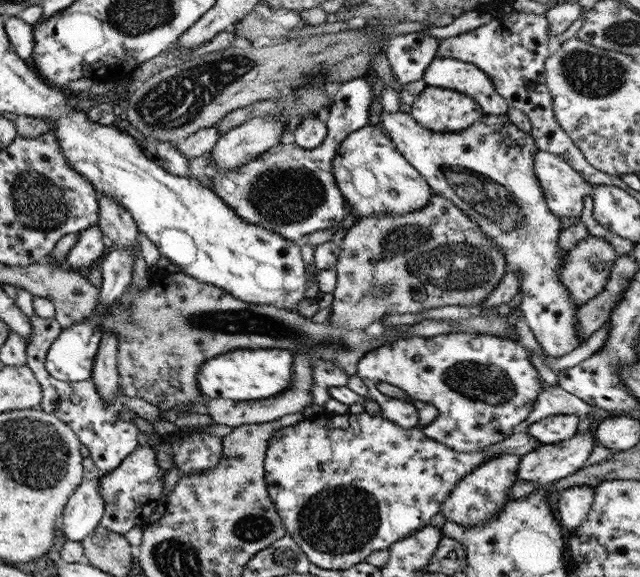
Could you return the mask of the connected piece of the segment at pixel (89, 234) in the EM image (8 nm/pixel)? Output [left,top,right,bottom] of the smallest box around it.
[65,225,103,271]

